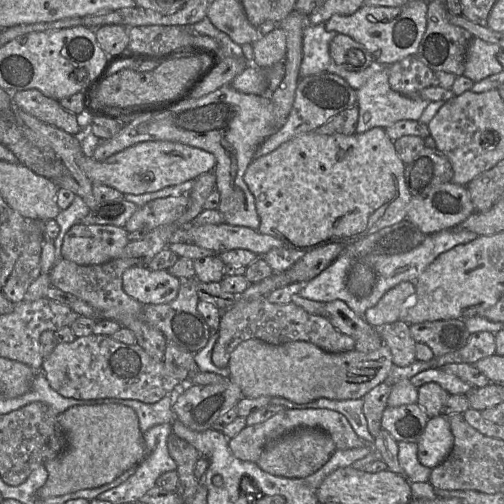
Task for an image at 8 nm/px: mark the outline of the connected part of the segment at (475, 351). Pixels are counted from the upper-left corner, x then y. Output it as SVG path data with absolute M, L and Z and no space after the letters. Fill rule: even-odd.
M487 331L470 335L467 343L460 349L434 358L432 364L442 367L450 363L475 364L478 360L495 354L495 334Z

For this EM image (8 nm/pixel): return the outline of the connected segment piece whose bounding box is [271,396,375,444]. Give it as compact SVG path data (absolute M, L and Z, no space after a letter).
M272 397L271 404L283 405L286 408L319 409L327 408L343 414L349 421L355 433L370 444L374 444L375 438L368 430L367 420L363 412L364 401L362 398L349 400L332 400L320 398L308 403L298 404L284 397Z

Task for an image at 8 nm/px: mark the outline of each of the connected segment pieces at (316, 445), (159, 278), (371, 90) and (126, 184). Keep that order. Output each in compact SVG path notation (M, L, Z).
M299 428L269 443L256 463L273 475L302 478L320 469L336 450L335 443L328 433L317 428Z
M133 266L122 275L122 287L127 295L142 304L166 304L176 298L180 279L167 270L151 270Z
M389 66L374 73L357 92L359 110L356 134L364 133L374 127L387 128L401 120L420 121L428 124L444 104L443 101L430 102L417 96L404 96L390 89L388 84Z
M172 141L141 142L112 155L102 162L85 156L81 159L81 169L92 183L107 185L124 195L152 193L169 186L195 180L202 174L213 172L215 166L216 157L214 154Z

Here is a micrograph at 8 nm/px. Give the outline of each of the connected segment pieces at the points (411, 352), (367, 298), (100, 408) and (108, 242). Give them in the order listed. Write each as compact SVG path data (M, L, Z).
M399 319L395 322L385 324L381 328L375 329L379 329L379 334L384 344L386 344L390 348L392 354L392 361L394 365L404 367L412 364L416 360L415 357L416 342L411 336L410 325L407 322L405 322L402 319Z
M443 230L431 235L427 235L425 240L416 248L409 252L396 255L367 255L365 257L347 256L341 253L338 258L332 262L319 275L306 282L299 295L304 298L327 303L333 300L344 301L357 315L363 316L365 311L376 305L382 296L391 288L403 281L415 282L424 270L442 253L453 247L465 244L477 239L478 235L471 231L462 230Z
M123 404L72 406L59 414L58 424L66 435L67 447L57 457L44 463L48 478L37 491L40 499L108 484L132 466L140 464L146 456L138 415Z
M76 223L64 235L61 258L83 266L104 264L120 258L122 250L130 242L127 235L124 227Z

